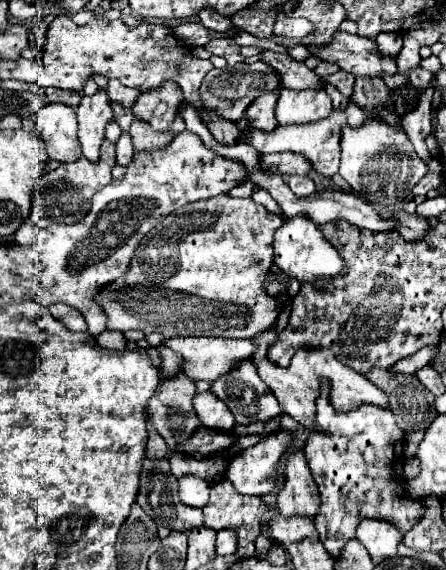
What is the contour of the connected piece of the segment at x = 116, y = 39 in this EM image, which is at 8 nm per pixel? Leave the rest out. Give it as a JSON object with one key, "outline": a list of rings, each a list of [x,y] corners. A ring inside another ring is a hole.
{"outline":[[[57,16],[47,26],[47,46],[41,54],[41,64],[43,72],[37,82],[39,86],[55,86],[73,92],[83,92],[85,82],[93,74],[117,78],[123,86],[137,88],[141,92],[157,90],[165,80],[173,80],[183,92],[183,102],[195,104],[195,108],[199,108],[199,116],[203,116],[203,122],[221,144],[233,146],[237,142],[239,128],[231,120],[215,116],[215,112],[203,112],[203,102],[199,100],[199,84],[213,68],[211,60],[193,56],[191,50],[183,46],[165,24],[139,22],[137,26],[127,26],[123,20],[105,22],[91,18],[87,26],[77,26],[67,16]]]}

